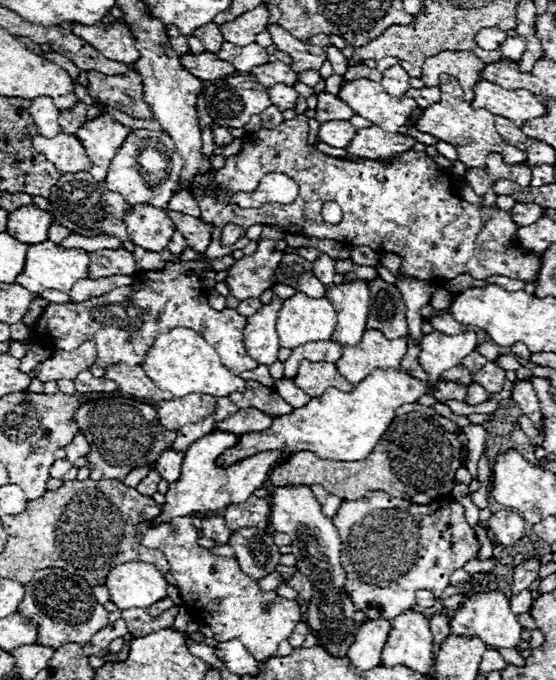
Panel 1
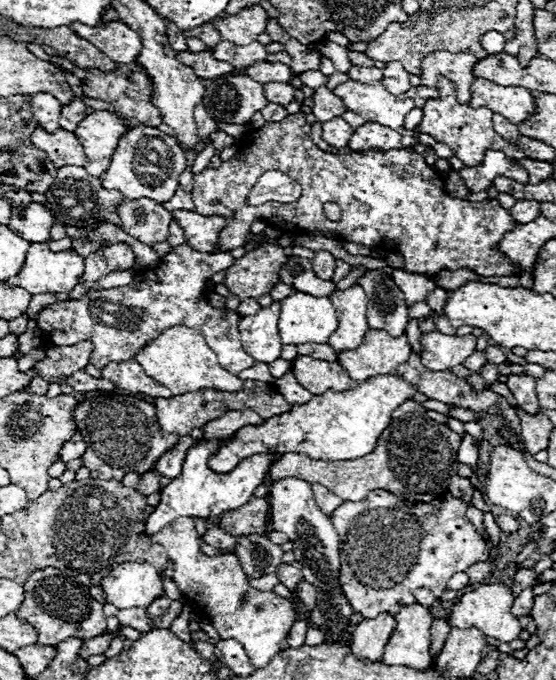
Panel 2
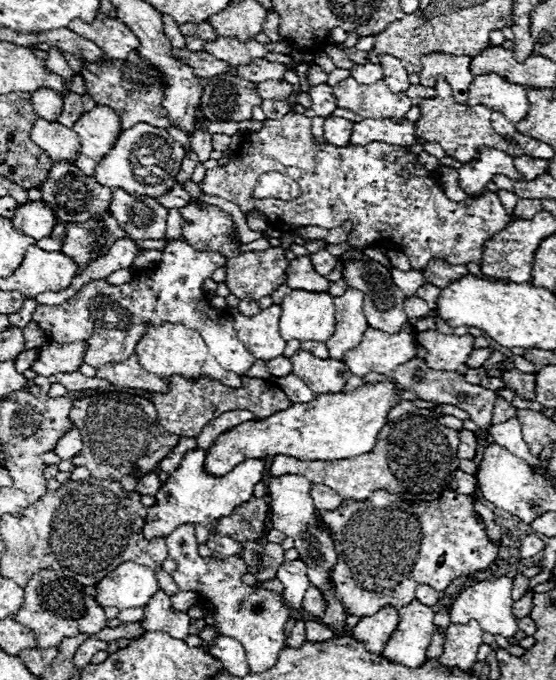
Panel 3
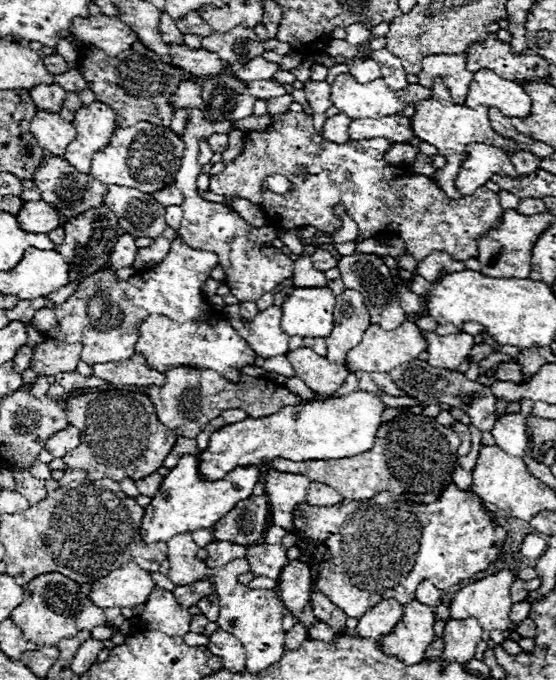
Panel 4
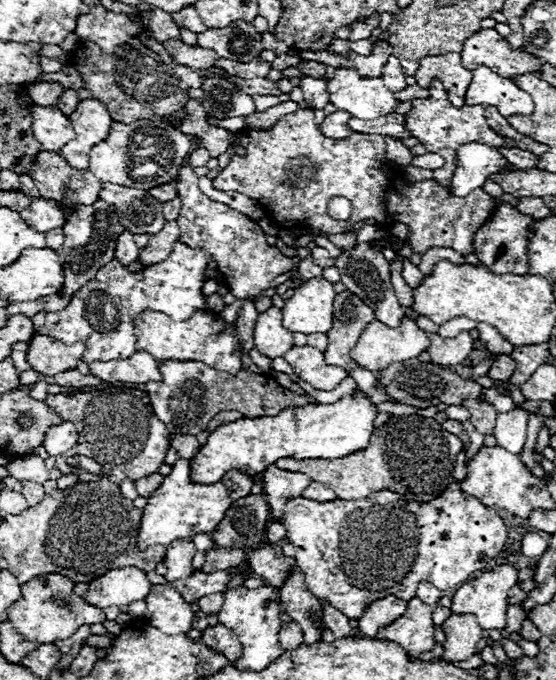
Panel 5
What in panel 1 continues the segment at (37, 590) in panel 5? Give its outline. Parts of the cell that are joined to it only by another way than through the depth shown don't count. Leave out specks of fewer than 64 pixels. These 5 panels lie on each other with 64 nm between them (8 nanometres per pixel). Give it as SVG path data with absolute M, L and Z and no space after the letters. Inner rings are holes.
M44 568L42 572L34 574L34 580L24 584L24 598L18 606L18 612L26 616L34 626L38 626L38 644L50 646L58 650L64 644L88 644L92 636L108 624L108 610L100 604L94 594L92 586L74 574L68 574L62 568Z

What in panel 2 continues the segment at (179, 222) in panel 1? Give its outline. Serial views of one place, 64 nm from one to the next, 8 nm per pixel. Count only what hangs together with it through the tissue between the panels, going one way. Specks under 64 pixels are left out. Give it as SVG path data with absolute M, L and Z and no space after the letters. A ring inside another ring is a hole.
M174 210L172 218L178 222L178 226L184 230L186 244L198 252L210 252L216 246L218 232L224 228L226 220L218 216L198 216L196 212L182 212Z

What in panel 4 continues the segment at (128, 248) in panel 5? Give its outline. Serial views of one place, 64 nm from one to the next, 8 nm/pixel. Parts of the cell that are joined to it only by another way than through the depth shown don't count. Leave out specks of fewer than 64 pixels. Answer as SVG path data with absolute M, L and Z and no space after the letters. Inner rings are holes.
M124 234L118 238L116 246L112 248L106 264L102 266L102 270L120 270L126 268L126 266L132 266L134 258L136 258L136 250L138 248L135 244L135 238L132 238L130 234Z

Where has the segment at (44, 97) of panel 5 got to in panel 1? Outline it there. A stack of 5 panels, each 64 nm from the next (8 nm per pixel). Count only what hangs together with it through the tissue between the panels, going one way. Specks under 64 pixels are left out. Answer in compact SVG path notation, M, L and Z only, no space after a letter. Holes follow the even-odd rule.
M40 96L38 100L32 100L32 106L28 112L38 128L38 134L42 134L46 138L54 138L56 134L62 132L62 128L58 124L60 112L58 112L58 108L54 108L54 102L48 96Z

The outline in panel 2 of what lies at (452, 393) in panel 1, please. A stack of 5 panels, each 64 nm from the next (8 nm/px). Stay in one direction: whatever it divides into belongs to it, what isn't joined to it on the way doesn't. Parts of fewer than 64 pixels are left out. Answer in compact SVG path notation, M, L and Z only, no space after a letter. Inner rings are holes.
M416 352L410 354L406 364L400 364L396 370L398 376L408 380L410 384L416 384L422 394L426 394L430 400L438 400L444 404L456 404L460 408L468 408L482 418L496 406L498 394L492 390L484 390L476 394L468 382L456 378L452 372L426 372L422 368L420 356Z

